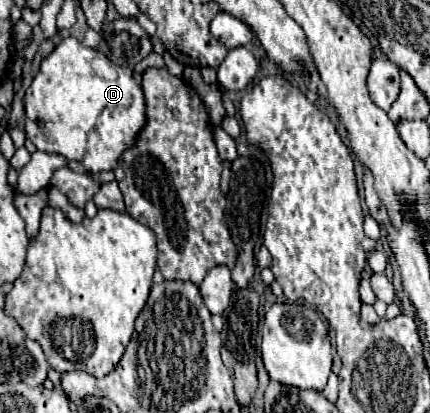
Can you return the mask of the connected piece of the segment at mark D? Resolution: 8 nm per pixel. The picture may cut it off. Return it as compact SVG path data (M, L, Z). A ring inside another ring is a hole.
M65 37L39 65L39 73L25 93L25 131L39 151L59 153L69 161L79 161L87 171L101 173L115 169L119 155L133 145L137 133L145 125L145 97L131 73L113 65L97 49L85 47L75 37ZM93 61L101 61L95 69Z

